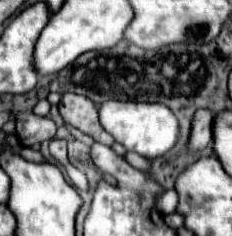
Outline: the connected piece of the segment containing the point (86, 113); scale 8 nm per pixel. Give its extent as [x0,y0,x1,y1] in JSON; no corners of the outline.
[58,92,114,146]

